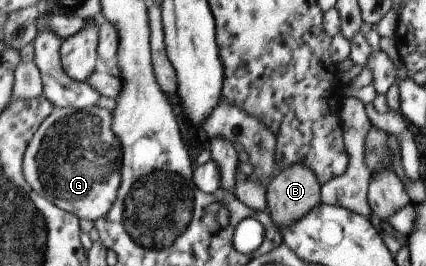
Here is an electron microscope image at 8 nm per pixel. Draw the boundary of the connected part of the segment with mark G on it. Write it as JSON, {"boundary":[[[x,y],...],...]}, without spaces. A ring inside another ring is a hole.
{"boundary":[[[94,105],[76,109],[73,106],[55,107],[55,111],[36,131],[24,159],[23,171],[27,181],[42,196],[79,218],[97,221],[106,216],[114,206],[122,178],[123,144],[113,132],[113,111]]]}

